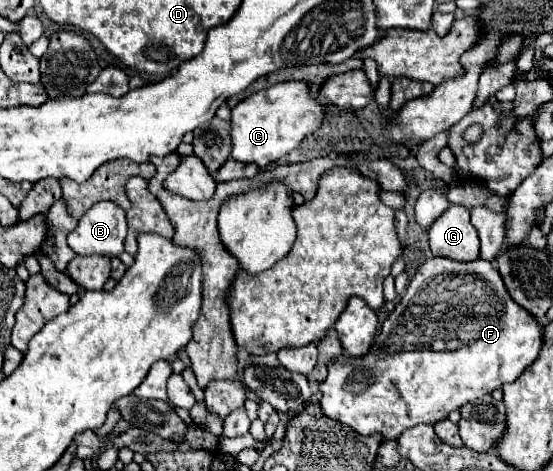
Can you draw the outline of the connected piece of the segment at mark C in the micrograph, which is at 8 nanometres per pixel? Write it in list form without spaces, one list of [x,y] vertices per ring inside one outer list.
[[[304,81],[276,83],[250,95],[232,109],[232,157],[242,163],[256,163],[262,169],[276,163],[296,149],[306,135],[312,135],[320,127],[322,111],[322,103],[308,95]]]

